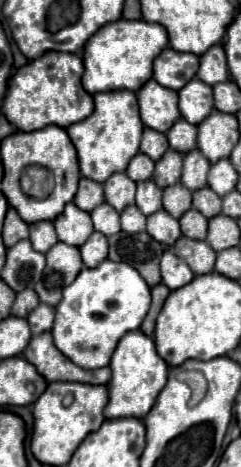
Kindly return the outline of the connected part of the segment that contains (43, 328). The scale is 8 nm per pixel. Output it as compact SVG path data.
M39 304L27 318L29 326L31 326L31 334L37 336L41 332L49 332L53 328L53 318L55 318L55 310L49 304Z

